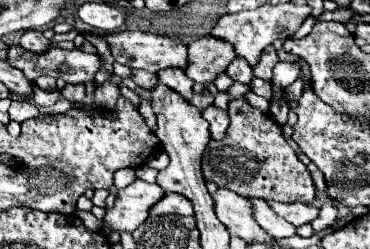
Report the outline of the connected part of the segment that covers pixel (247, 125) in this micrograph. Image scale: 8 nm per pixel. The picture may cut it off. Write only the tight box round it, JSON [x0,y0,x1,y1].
[204,97,314,203]

